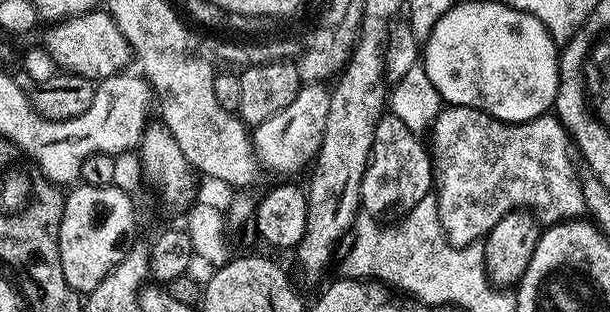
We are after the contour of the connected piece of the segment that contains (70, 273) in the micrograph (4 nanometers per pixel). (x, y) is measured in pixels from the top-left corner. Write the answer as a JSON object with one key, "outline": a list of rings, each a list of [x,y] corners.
{"outline":[[[78,183],[65,194],[62,222],[58,228],[60,267],[64,267],[64,279],[68,279],[68,287],[72,287],[79,295],[88,295],[96,287],[100,287],[100,283],[126,258],[126,254],[135,244],[138,217],[134,214],[134,201],[124,190],[118,188],[117,184],[92,187]]]}

